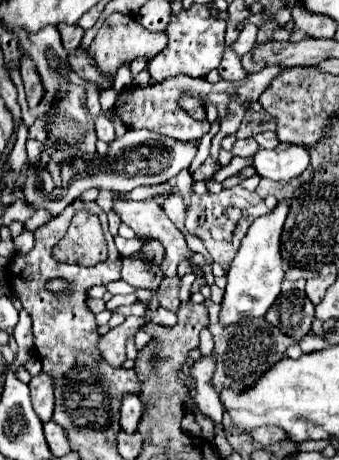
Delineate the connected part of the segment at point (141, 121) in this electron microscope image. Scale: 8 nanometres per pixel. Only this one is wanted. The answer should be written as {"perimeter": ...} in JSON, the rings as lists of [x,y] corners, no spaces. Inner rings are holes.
{"perimeter":[[[266,66],[262,68],[260,72],[256,74],[250,74],[246,78],[246,84],[230,84],[226,80],[220,80],[216,84],[210,84],[208,80],[204,78],[190,78],[190,76],[172,76],[170,80],[164,80],[164,82],[158,82],[158,84],[152,84],[150,88],[128,88],[124,92],[118,94],[116,98],[116,104],[112,108],[114,116],[128,128],[128,130],[138,130],[138,128],[146,128],[146,130],[152,130],[152,132],[158,132],[158,134],[164,134],[168,138],[174,138],[174,140],[182,140],[182,142],[188,142],[188,140],[200,140],[204,134],[208,134],[210,130],[210,122],[208,120],[194,120],[182,106],[180,106],[180,100],[182,96],[192,96],[196,98],[202,106],[206,106],[208,102],[216,106],[218,110],[218,120],[224,120],[228,116],[228,104],[232,98],[238,98],[242,108],[246,112],[250,112],[250,102],[258,100],[258,96],[262,94],[262,88],[266,88],[266,84],[270,84],[270,76],[276,76],[278,72],[282,70],[282,66]]]}

